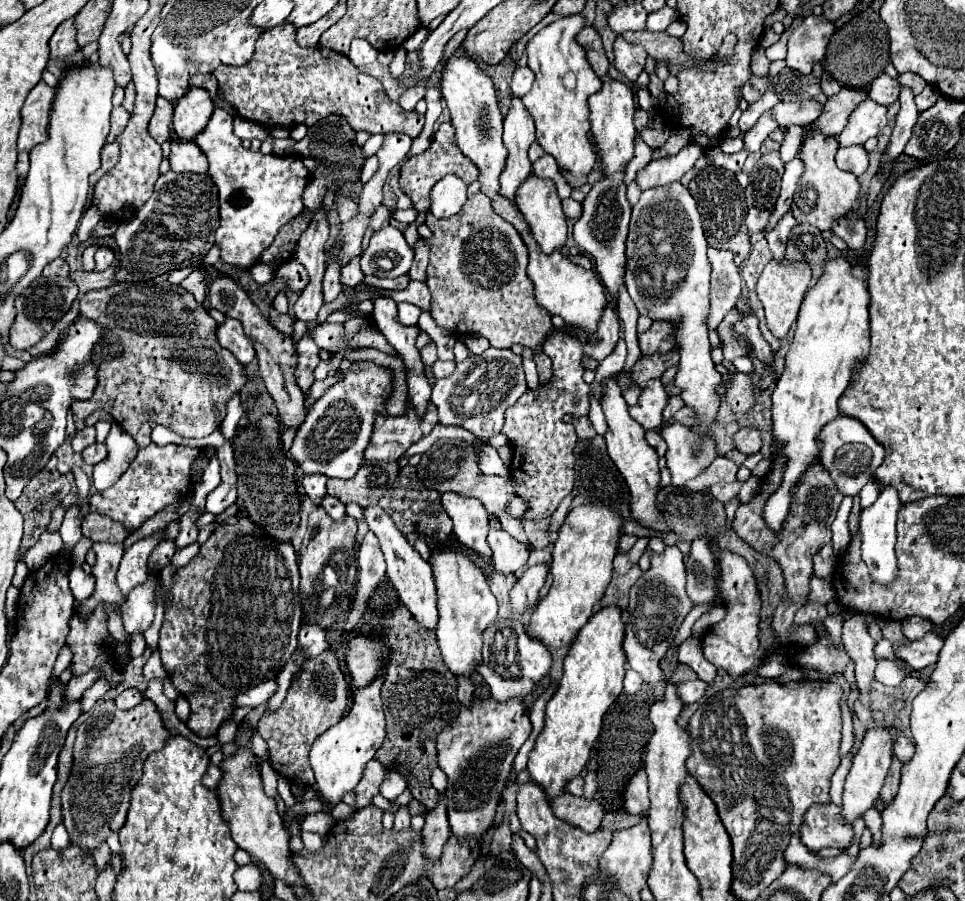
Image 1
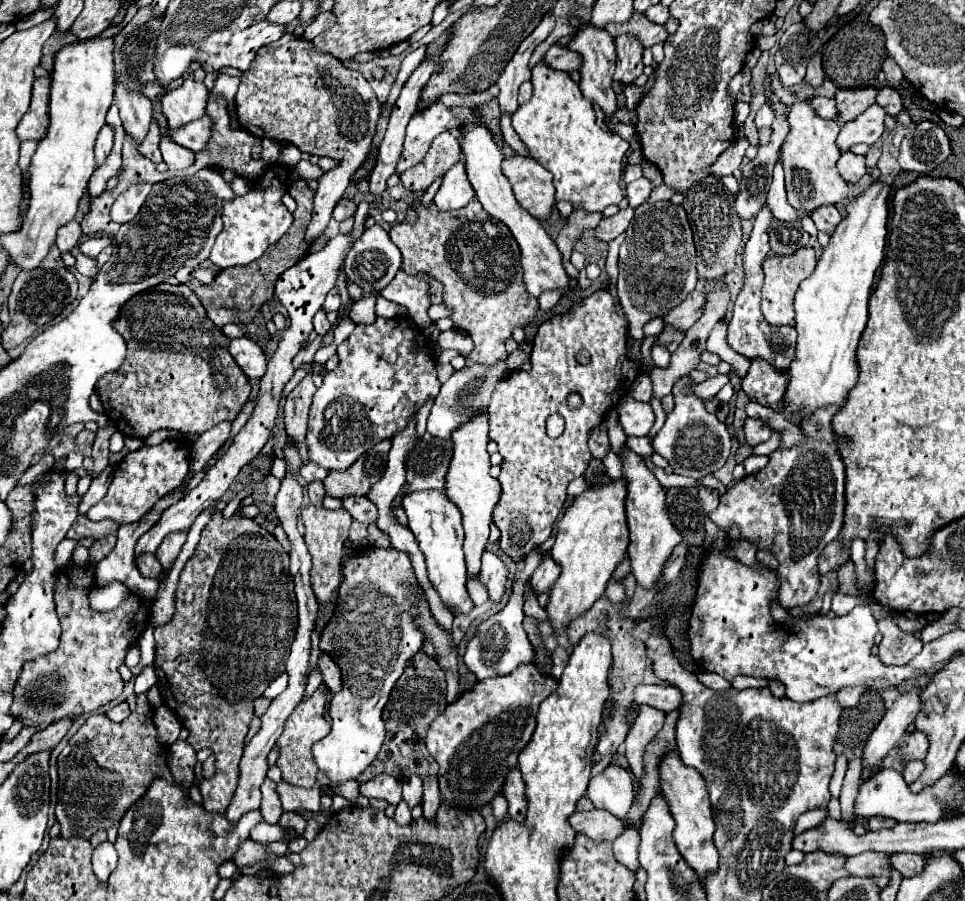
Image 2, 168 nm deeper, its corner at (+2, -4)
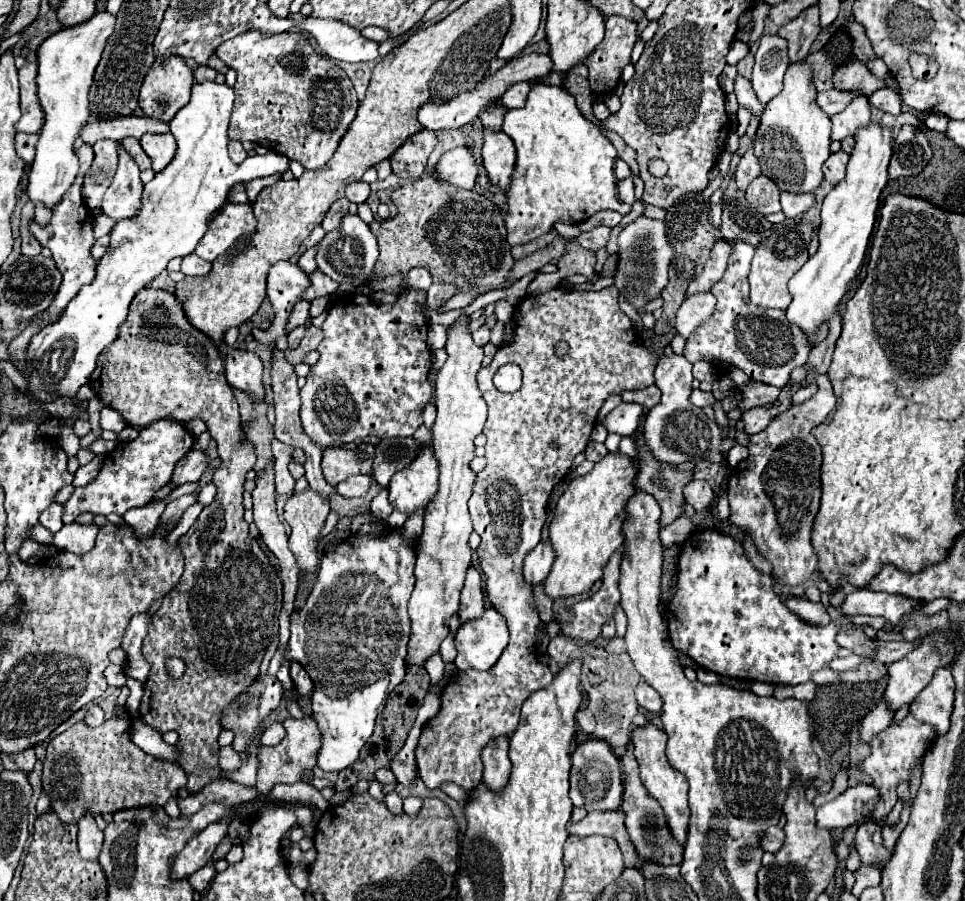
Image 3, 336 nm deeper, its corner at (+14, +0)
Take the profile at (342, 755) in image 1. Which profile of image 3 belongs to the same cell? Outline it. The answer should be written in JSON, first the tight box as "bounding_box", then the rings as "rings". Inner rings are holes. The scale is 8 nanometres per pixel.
{"bounding_box":[268,530,416,772],"rings":[[[392,530],[386,536],[350,536],[320,560],[318,580],[310,592],[306,606],[290,616],[290,642],[286,650],[276,650],[268,672],[276,676],[284,660],[300,662],[314,680],[312,718],[318,722],[322,746],[316,754],[318,768],[324,772],[340,772],[358,760],[366,740],[374,732],[374,720],[384,708],[386,696],[406,670],[406,648],[410,640],[408,598],[412,594],[416,554],[404,544],[402,532]]]}

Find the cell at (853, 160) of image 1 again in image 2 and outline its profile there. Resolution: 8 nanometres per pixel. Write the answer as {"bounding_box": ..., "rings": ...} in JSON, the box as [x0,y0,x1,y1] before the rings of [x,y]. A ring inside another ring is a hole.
{"bounding_box":[838,152,866,184],"rings":[[[844,152],[838,160],[838,172],[846,182],[856,184],[866,174],[866,162],[864,156],[856,156],[852,152]]]}

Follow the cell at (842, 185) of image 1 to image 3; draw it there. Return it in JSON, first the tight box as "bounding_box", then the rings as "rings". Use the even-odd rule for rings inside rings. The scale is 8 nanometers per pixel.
{"bounding_box":[754,62,830,192],"rings":[[[794,62],[786,70],[782,92],[766,104],[760,116],[754,154],[760,160],[762,174],[772,178],[780,190],[816,192],[824,180],[822,166],[830,156],[830,118],[816,106],[814,98],[810,68],[804,62]]]}

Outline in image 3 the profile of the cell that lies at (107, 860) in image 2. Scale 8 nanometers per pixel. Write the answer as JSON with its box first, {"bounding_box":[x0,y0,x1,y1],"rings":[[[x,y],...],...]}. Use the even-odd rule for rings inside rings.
{"bounding_box":[78,814,104,860],"rings":[[[86,814],[78,822],[78,852],[80,852],[82,860],[98,860],[102,842],[104,842],[102,830],[98,830],[94,824],[94,818],[90,814]]]}

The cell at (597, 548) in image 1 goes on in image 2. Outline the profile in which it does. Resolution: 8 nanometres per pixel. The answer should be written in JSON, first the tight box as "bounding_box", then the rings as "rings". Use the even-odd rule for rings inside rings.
{"bounding_box":[546,480,628,630],"rings":[[[612,480],[610,484],[598,484],[598,488],[588,488],[578,494],[572,506],[564,512],[558,522],[556,542],[550,550],[552,558],[562,566],[560,578],[550,590],[550,600],[546,612],[556,630],[566,628],[572,620],[582,616],[606,590],[608,580],[616,566],[624,560],[628,548],[628,526],[624,514],[626,500],[626,480]]]}

